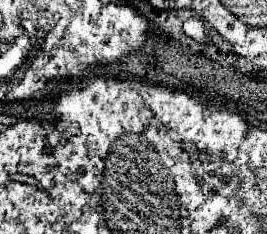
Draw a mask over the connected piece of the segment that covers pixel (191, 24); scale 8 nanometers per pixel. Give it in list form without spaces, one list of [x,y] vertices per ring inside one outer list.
[[[190,17],[184,22],[183,32],[185,32],[189,38],[193,38],[195,42],[199,42],[199,44],[209,42],[209,40],[205,38],[205,28],[203,28],[203,22],[201,22],[201,20],[197,17]]]

